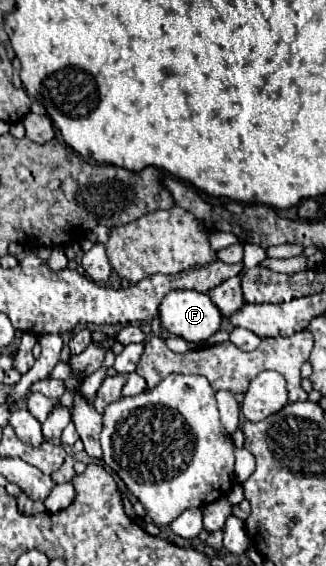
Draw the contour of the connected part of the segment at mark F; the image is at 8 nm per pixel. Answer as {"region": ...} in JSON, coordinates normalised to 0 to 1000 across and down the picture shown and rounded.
{"region":[[[531,512],[488,541],[494,572],[574,604],[629,604],[678,580],[678,551],[623,516]]]}

